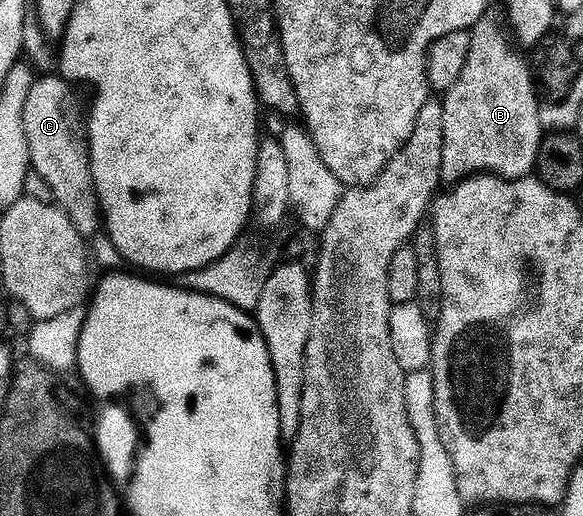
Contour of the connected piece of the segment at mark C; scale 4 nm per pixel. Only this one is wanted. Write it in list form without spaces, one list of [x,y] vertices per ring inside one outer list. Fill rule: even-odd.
[[[55,73],[34,78],[22,108],[22,126],[25,128],[32,170],[45,179],[52,191],[53,201],[64,210],[78,233],[92,237],[100,230],[102,210],[92,178],[83,114],[72,89],[70,82]]]

